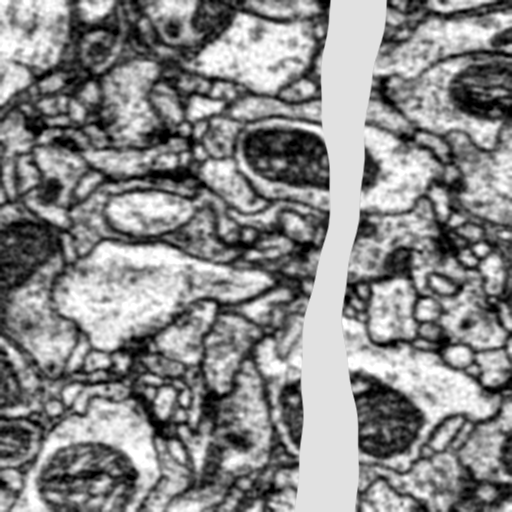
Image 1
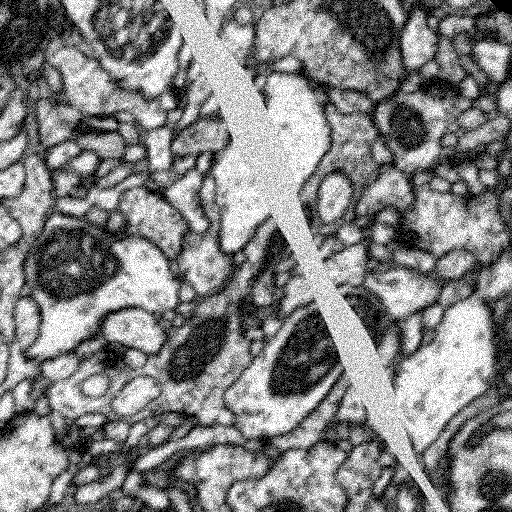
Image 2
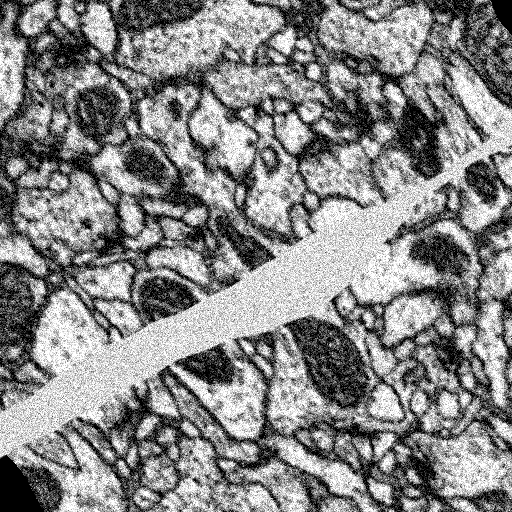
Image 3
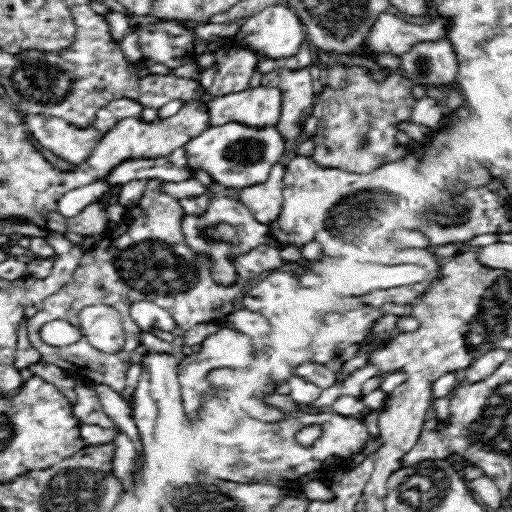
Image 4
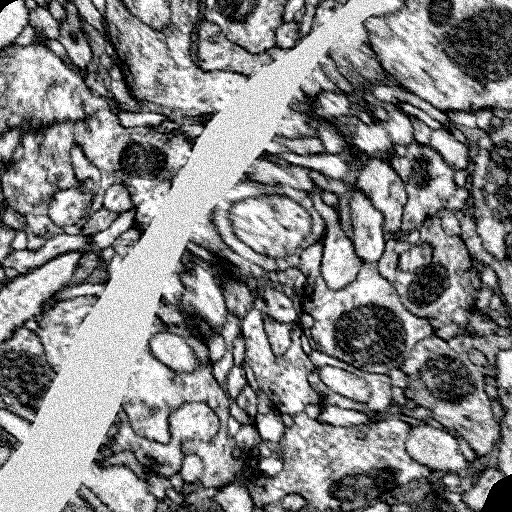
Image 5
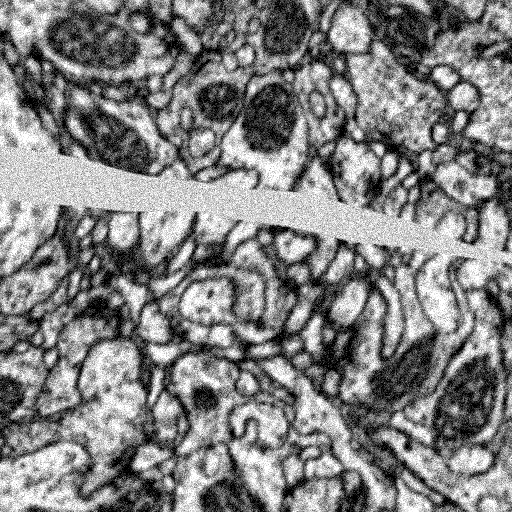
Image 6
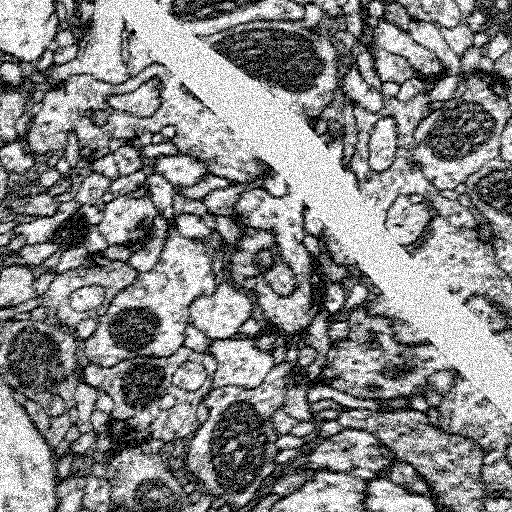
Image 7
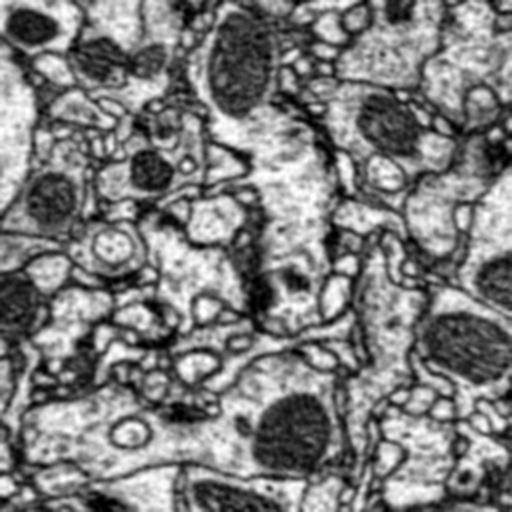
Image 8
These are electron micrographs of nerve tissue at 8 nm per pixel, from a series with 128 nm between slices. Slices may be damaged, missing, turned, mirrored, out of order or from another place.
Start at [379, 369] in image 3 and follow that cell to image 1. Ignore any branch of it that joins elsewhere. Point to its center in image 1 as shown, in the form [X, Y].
[427, 310]

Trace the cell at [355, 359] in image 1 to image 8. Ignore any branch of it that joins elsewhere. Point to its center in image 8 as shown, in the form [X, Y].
[194, 367]

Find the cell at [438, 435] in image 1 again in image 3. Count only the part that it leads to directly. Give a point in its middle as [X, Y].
[490, 346]

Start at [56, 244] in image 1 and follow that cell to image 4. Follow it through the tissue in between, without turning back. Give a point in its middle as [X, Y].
[465, 308]

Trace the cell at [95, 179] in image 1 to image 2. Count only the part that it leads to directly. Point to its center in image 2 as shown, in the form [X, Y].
[379, 152]

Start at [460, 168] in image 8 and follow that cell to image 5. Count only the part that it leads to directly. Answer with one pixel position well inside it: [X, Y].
[156, 65]

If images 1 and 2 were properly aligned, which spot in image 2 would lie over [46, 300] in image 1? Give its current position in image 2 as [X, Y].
[327, 50]

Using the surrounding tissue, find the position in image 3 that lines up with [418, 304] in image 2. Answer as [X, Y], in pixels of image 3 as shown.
[106, 291]

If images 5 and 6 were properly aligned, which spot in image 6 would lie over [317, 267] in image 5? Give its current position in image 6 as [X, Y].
[227, 236]

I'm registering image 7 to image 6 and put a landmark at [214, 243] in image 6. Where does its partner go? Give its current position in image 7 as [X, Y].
[243, 310]

